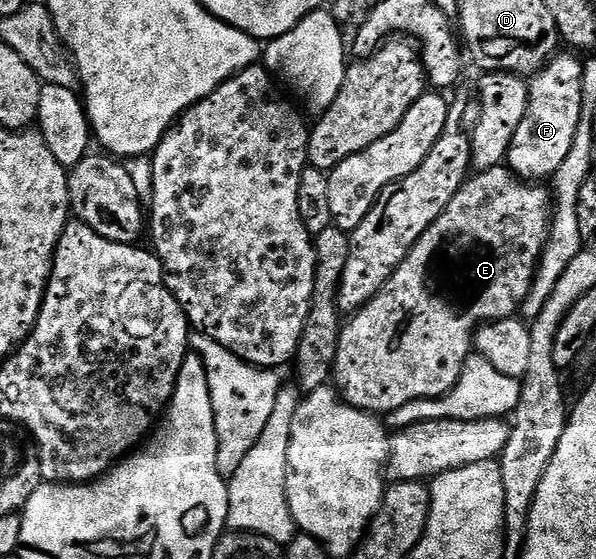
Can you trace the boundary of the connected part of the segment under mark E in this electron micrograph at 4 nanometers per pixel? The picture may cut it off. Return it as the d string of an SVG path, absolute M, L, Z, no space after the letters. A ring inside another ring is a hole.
M508 166L492 167L486 171L478 171L472 177L465 180L465 184L455 193L451 205L447 205L445 212L423 233L423 237L409 251L409 255L395 269L395 273L375 293L371 299L355 314L348 316L347 322L341 328L341 336L337 342L335 353L335 365L332 378L335 380L336 390L347 405L351 405L360 411L367 411L370 415L388 417L392 411L407 405L411 401L420 399L438 399L440 395L448 393L459 381L463 373L463 365L468 361L474 350L473 337L482 323L494 323L500 319L514 318L521 310L521 302L527 297L527 293L533 284L533 275L537 272L537 265L541 262L541 254L545 249L545 242L549 240L549 221L551 218L551 191L548 186L538 185L533 181L521 179L510 171Z

